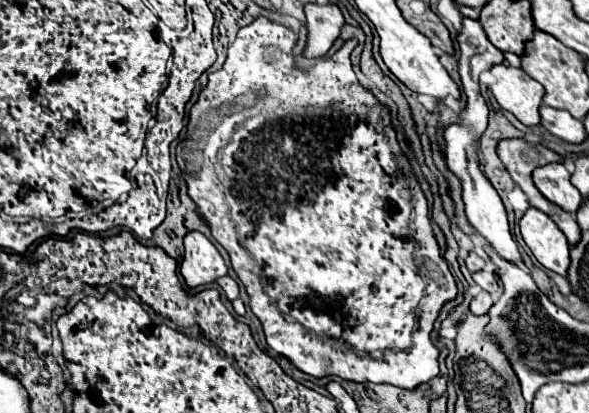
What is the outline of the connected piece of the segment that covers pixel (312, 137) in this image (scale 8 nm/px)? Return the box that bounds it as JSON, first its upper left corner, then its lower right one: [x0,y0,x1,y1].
[177,16,457,390]

